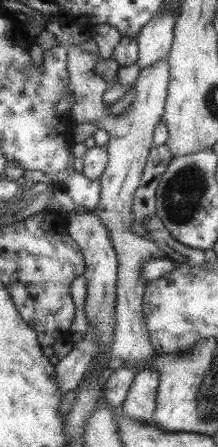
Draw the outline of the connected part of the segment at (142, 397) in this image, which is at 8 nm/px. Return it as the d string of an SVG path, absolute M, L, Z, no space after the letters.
M153 367L136 372L136 379L124 401L124 415L151 424L158 407L160 373Z

